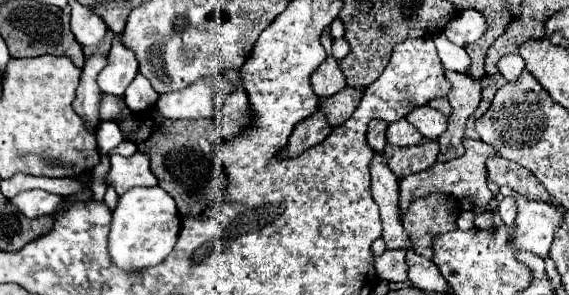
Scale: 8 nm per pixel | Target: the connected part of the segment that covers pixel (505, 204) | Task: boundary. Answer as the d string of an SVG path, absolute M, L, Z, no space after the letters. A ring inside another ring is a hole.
M505 196L501 202L499 202L499 214L503 218L505 224L511 224L515 220L515 212L517 212L517 202L515 198L511 196Z

